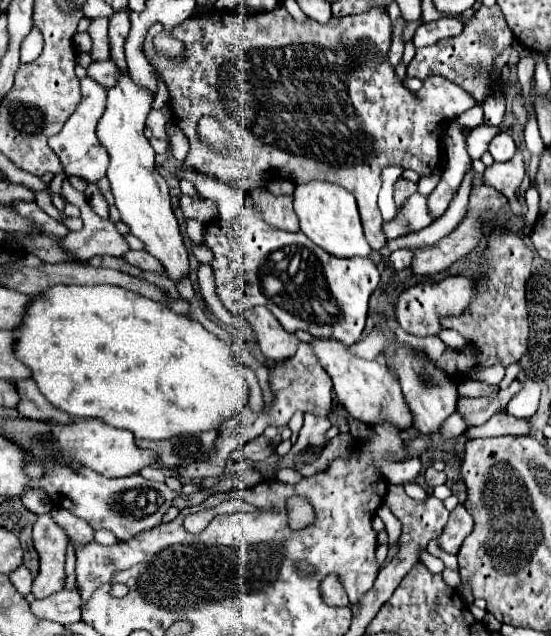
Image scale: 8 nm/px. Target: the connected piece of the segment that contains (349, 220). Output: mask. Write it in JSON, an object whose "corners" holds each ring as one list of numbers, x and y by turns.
{"corners":[[310,181,296,185,294,191,294,211,300,219,300,231,314,241,318,247,334,257,368,257,372,253,364,239,356,199,350,191,328,181]]}

